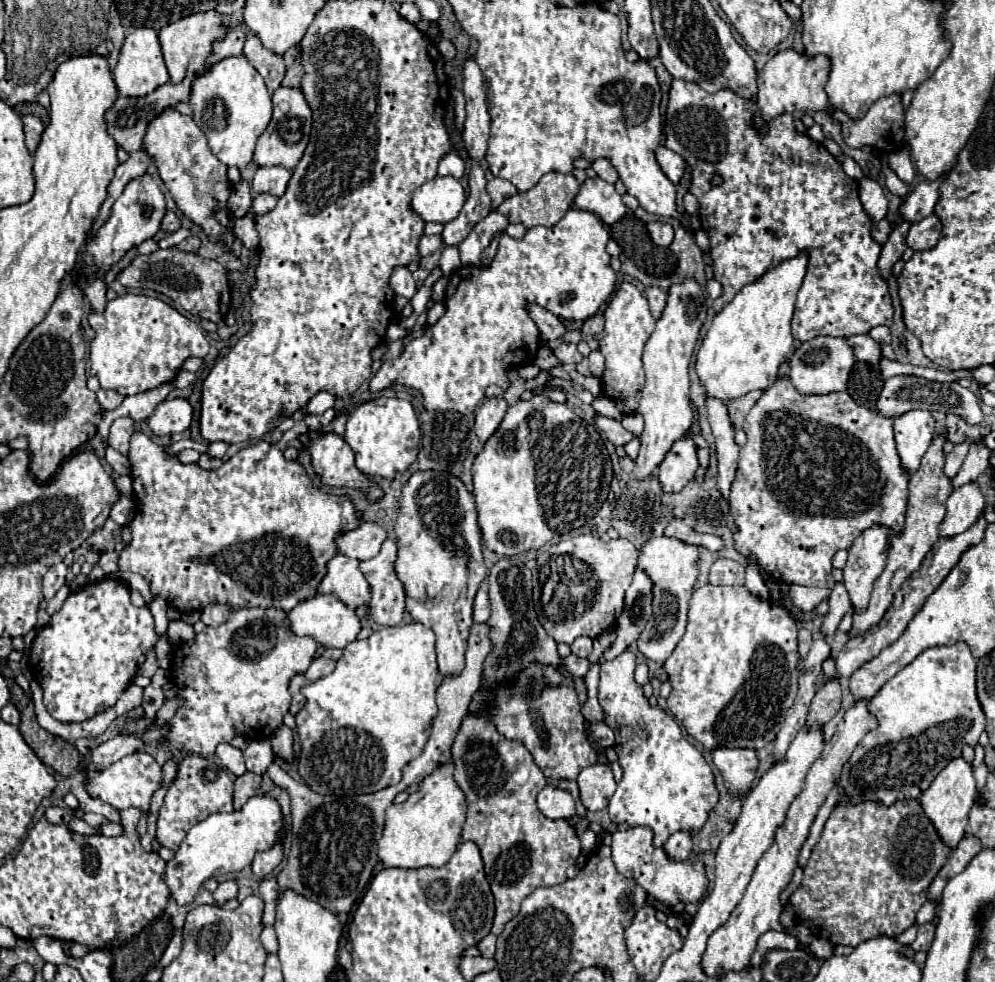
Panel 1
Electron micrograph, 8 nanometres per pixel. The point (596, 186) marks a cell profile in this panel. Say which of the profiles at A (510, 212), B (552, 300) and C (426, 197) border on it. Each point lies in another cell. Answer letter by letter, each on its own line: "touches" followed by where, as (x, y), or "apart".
A: touches (575, 194)
B: touches (592, 212)
C: apart

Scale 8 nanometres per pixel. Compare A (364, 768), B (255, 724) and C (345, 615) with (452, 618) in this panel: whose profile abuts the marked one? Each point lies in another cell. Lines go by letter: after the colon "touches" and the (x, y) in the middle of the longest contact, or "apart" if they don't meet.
A: touches (435, 643)
B: apart
C: apart

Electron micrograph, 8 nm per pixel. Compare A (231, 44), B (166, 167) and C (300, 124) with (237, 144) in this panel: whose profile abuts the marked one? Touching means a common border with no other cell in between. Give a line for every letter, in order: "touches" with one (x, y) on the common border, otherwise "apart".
A: touches (223, 58)
B: touches (207, 142)
C: touches (264, 129)

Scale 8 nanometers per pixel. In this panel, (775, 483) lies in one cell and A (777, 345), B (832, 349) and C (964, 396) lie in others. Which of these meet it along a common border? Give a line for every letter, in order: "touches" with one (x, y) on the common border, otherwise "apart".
A: touches (771, 384)
B: touches (811, 394)
C: touches (882, 415)

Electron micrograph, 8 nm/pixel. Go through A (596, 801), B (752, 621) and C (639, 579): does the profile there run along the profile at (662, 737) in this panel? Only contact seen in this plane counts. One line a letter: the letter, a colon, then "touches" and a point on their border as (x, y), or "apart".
A: touches (612, 795)
B: touches (676, 719)
C: touches (613, 658)

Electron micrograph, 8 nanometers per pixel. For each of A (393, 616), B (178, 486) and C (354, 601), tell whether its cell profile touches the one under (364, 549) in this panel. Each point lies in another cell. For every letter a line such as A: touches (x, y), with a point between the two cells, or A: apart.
A: touches (377, 552)
B: touches (341, 532)
C: touches (349, 556)

